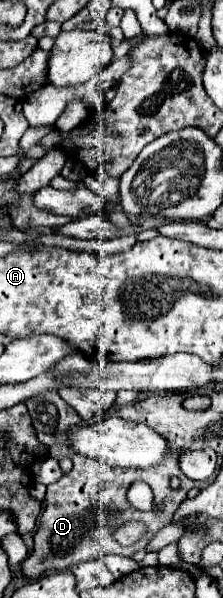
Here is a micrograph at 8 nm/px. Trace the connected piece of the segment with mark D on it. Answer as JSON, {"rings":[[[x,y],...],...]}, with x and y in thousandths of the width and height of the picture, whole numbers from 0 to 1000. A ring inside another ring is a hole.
{"rings":[[[341,758],[323,764],[323,774],[332,774],[332,781],[305,794],[278,794],[278,801],[215,811],[206,855],[188,858],[179,881],[152,895],[152,921],[99,941],[99,958],[135,968],[206,962],[215,955],[314,952],[314,948],[332,948],[368,938],[448,935],[484,925],[538,925],[538,928],[592,931],[619,918],[655,915],[726,881],[771,875],[780,858],[798,855],[807,841],[834,834],[834,824],[861,814],[897,814],[879,808],[852,808],[852,801],[807,788],[807,781],[780,768],[753,768],[726,778],[673,781],[673,784],[547,784],[547,781],[493,781],[493,778],[439,774],[430,768],[404,768],[404,764],[377,764],[377,761]],[[762,798],[807,798],[816,814],[798,821],[762,818],[762,808],[753,808]],[[619,801],[655,804],[682,814],[691,841],[726,851],[717,861],[709,858],[610,855],[574,844],[565,818]],[[583,868],[646,871],[655,881],[664,881],[664,891],[646,895],[637,911],[538,915],[502,901],[502,888],[529,885],[538,878],[556,878]]]}

